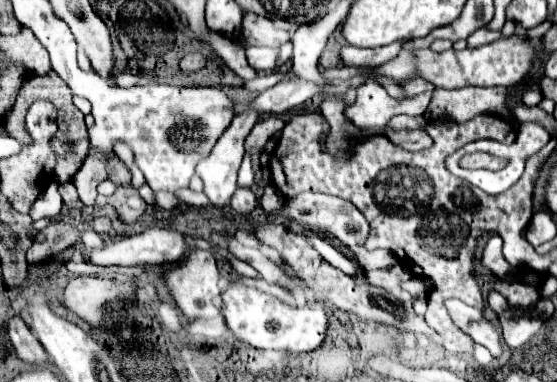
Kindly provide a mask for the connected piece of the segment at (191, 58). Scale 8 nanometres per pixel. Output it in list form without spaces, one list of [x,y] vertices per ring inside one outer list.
[[[187,54],[181,60],[181,70],[183,72],[195,72],[205,66],[205,56],[201,54]]]

